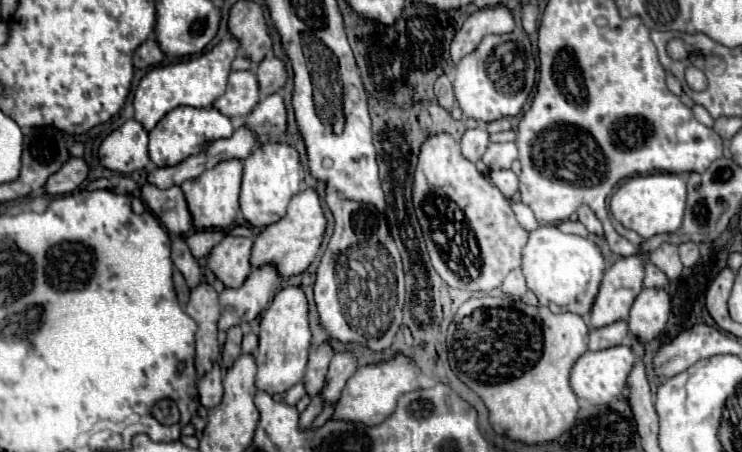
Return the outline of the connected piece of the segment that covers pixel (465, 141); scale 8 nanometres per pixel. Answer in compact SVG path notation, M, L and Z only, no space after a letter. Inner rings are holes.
M476 127L476 129L468 129L460 141L462 145L462 155L470 161L478 161L486 147L490 143L490 133L484 127Z

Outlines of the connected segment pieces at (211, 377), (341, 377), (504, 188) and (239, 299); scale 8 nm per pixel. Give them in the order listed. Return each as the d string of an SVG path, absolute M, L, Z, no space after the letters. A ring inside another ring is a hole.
M214 363L214 367L198 381L198 393L204 407L214 407L222 399L222 373L220 365Z
M346 351L346 353L338 353L332 357L332 363L326 375L326 385L322 389L326 405L338 401L346 381L352 377L352 373L356 373L356 369L358 369L358 359L352 353Z
M498 169L490 173L492 183L502 191L504 197L512 197L518 191L518 177L510 169Z
M268 263L262 267L252 269L248 279L238 289L224 289L220 293L220 321L218 327L228 331L234 325L244 321L254 321L266 305L272 301L274 293L278 291L282 279L276 271L276 265Z

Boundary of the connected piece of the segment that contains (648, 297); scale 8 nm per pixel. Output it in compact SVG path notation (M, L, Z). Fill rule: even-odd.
M644 287L630 309L628 327L632 337L640 343L654 341L666 327L670 314L671 298L668 293L664 289Z

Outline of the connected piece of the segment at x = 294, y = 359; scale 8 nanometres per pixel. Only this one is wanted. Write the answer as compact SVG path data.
M286 287L276 293L270 307L262 313L258 337L260 337L260 347L256 353L256 363L258 363L256 387L270 395L286 393L292 385L302 381L312 341L308 325L308 299L300 287Z

